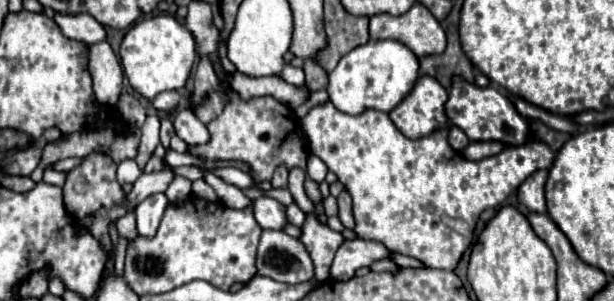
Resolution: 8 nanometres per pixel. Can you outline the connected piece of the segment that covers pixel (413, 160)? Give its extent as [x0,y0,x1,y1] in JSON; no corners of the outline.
[302,101,554,271]

